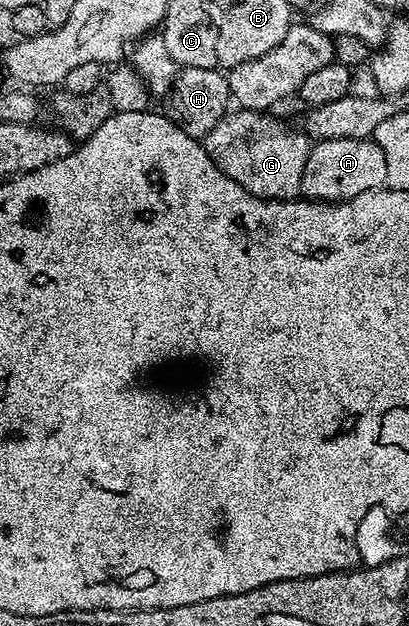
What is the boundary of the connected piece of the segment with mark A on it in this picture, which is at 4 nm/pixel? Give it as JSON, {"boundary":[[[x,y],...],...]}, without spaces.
{"boundary":[[[324,138],[311,145],[310,155],[304,164],[304,180],[300,180],[301,197],[312,202],[346,202],[369,190],[383,189],[387,176],[388,163],[384,161],[384,152],[380,152],[378,145],[370,138]]]}

